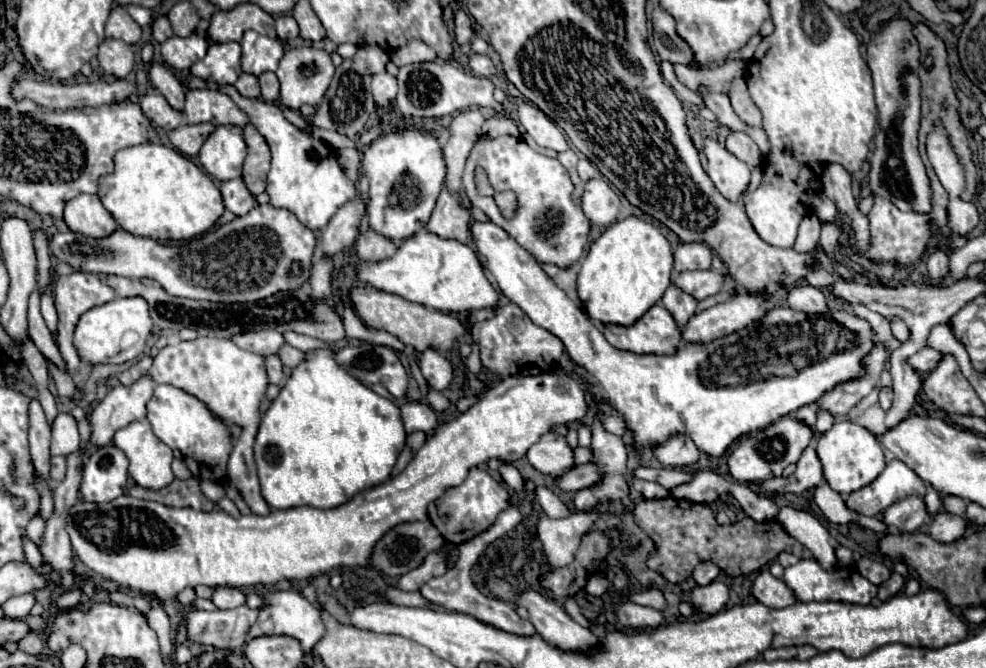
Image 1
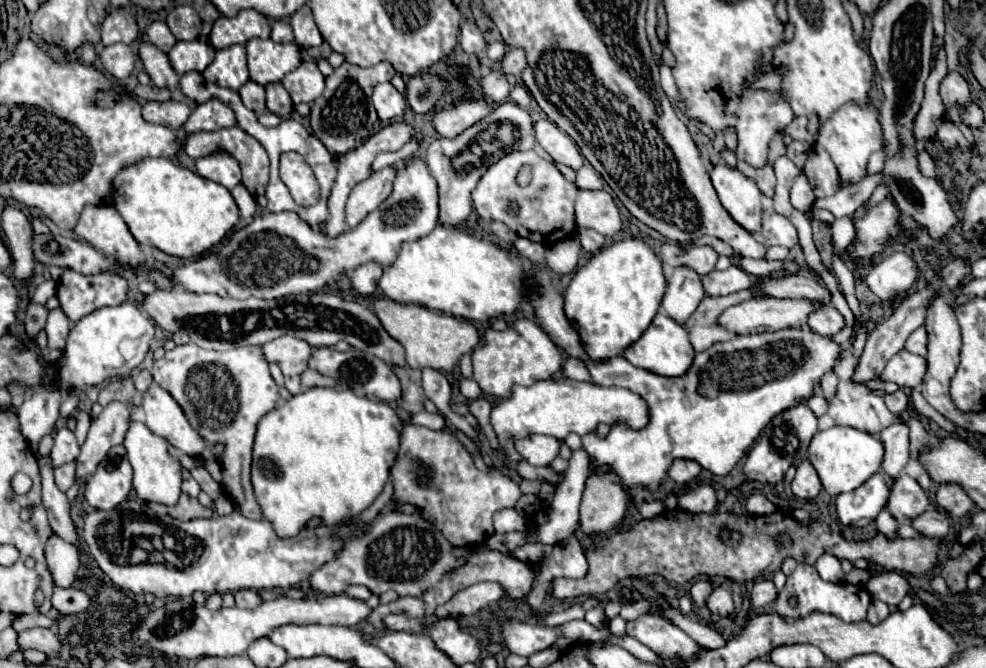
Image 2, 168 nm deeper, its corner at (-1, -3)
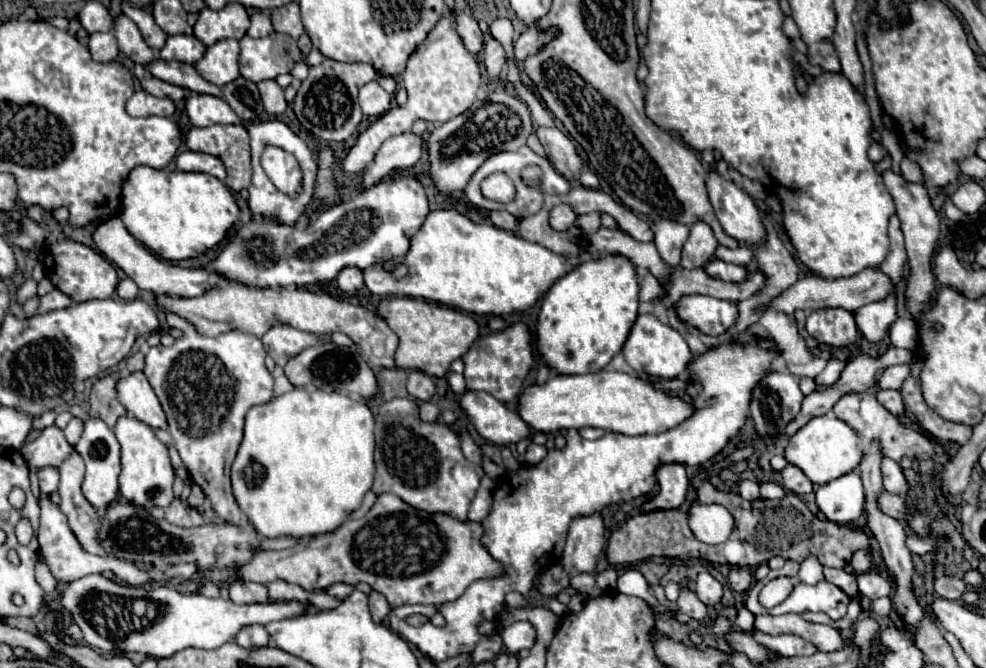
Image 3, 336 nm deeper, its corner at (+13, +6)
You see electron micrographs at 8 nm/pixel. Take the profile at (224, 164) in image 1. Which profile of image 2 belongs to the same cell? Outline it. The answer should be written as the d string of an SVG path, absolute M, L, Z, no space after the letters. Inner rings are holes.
M215 152L205 158L199 158L197 174L207 180L213 180L229 190L233 190L237 184L241 184L239 162L233 156L229 156L227 152Z

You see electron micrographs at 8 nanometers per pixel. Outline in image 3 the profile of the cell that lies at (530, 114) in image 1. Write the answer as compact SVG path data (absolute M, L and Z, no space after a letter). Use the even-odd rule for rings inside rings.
M537 127L535 135L539 137L547 159L553 167L569 181L577 181L581 171L581 159L573 141L559 127Z

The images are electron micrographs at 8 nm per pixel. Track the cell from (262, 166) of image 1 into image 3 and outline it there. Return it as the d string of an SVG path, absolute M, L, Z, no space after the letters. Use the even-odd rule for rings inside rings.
M209 125L193 127L185 145L191 151L201 151L219 157L229 173L227 187L241 191L251 185L251 149L245 127L239 125Z

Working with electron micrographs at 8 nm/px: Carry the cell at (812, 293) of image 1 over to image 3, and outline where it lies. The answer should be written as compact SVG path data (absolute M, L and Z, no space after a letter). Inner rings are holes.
M819 309L807 315L807 331L823 345L841 347L849 345L857 337L857 325L853 313L847 309Z

